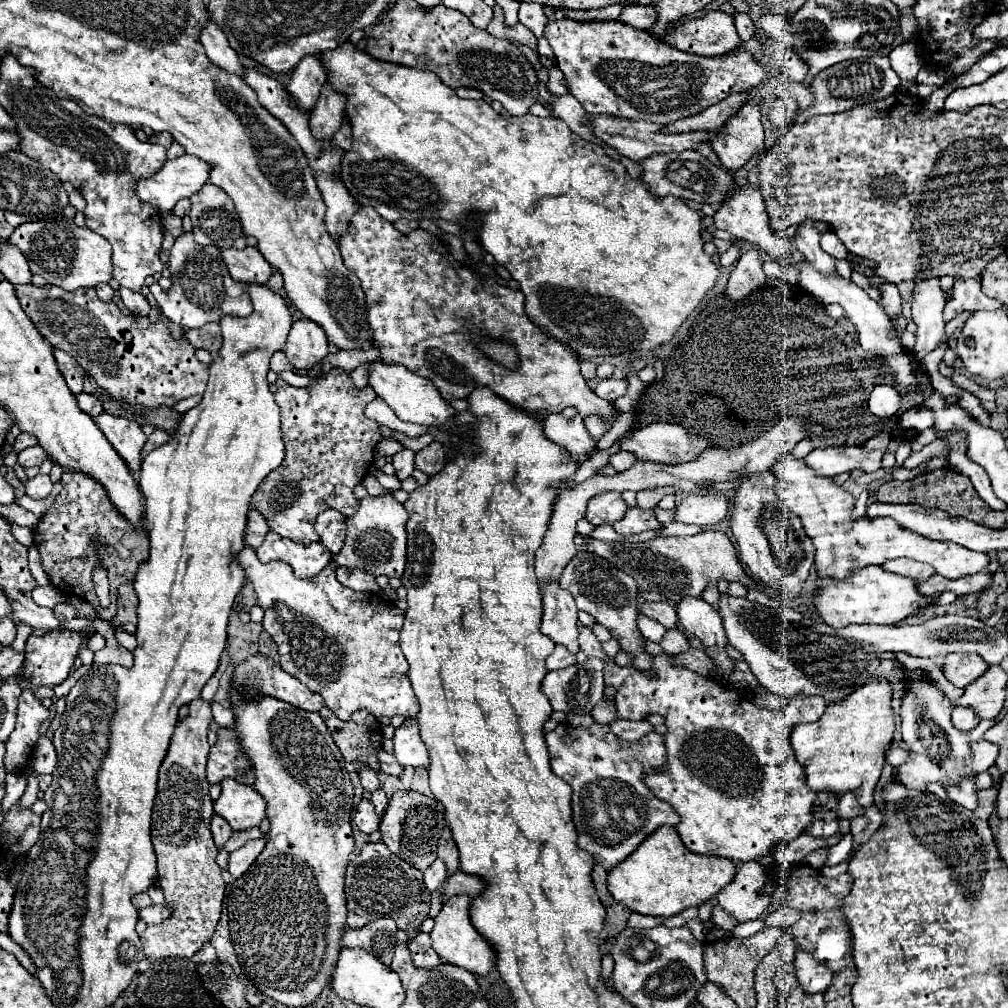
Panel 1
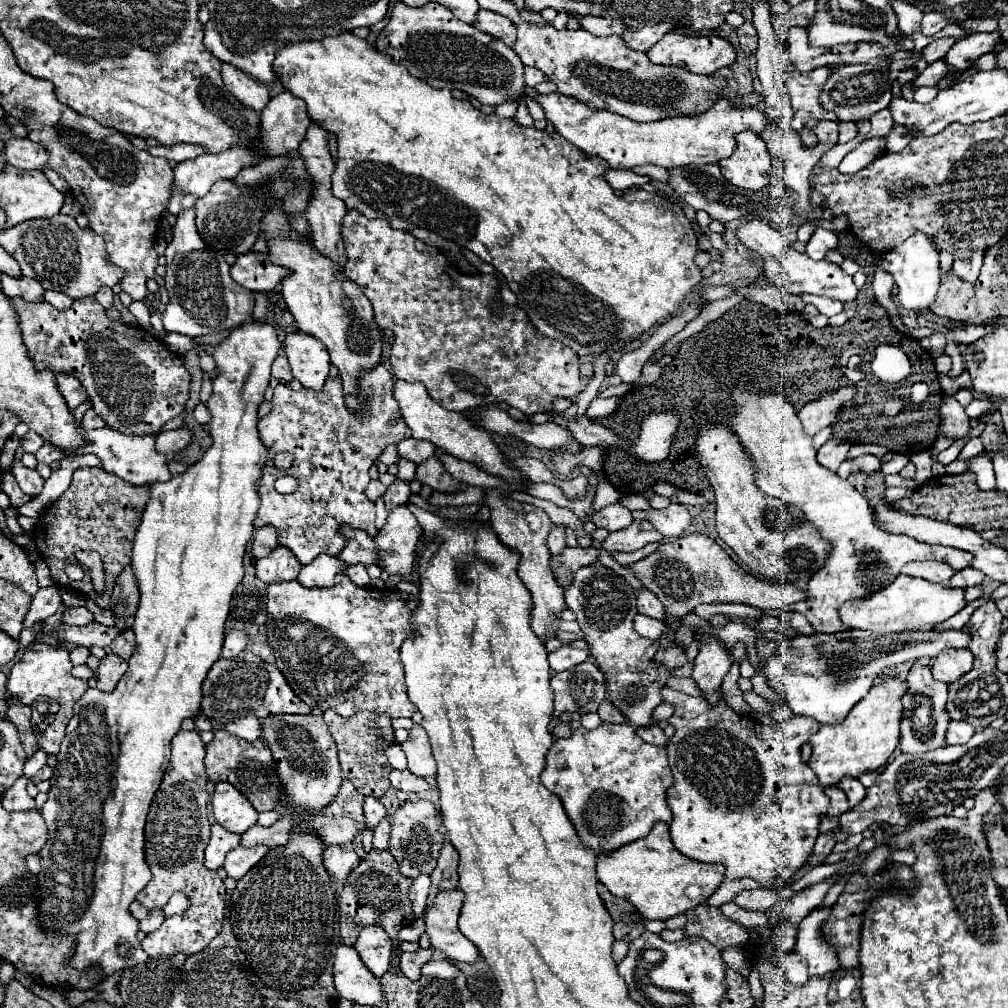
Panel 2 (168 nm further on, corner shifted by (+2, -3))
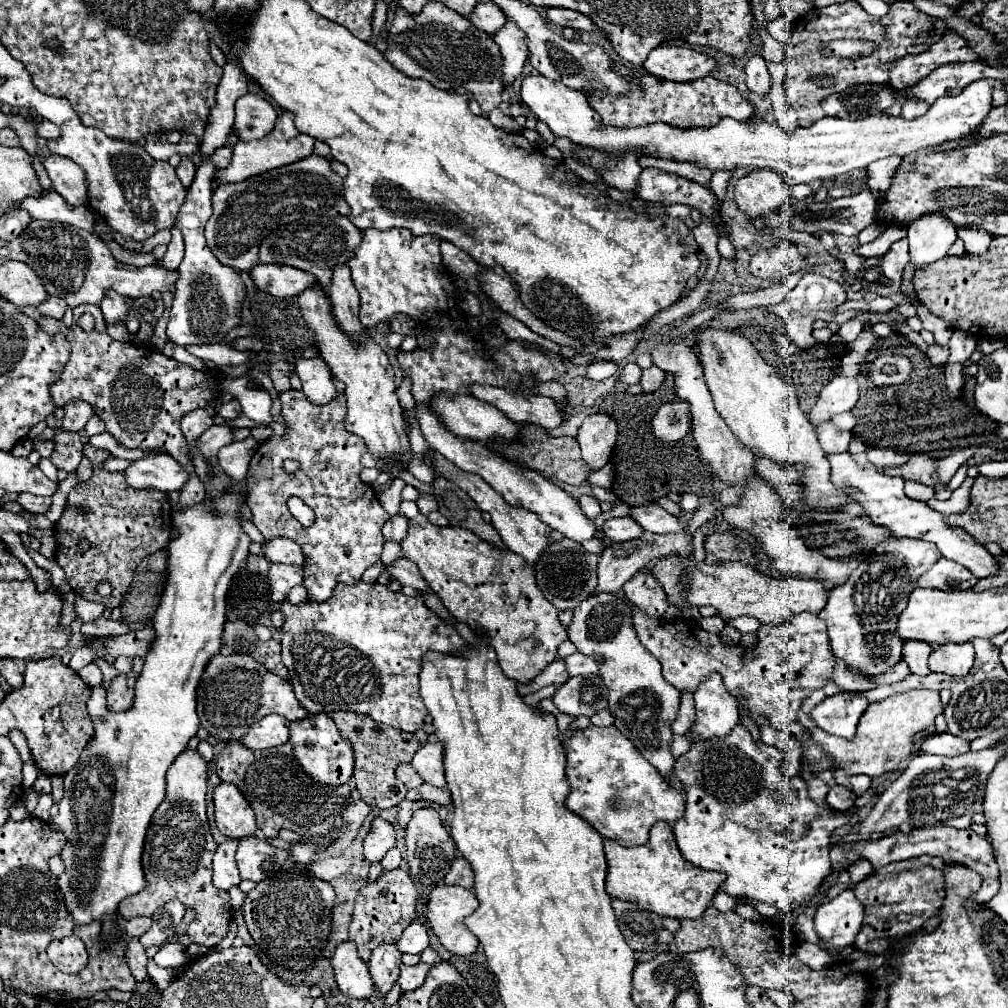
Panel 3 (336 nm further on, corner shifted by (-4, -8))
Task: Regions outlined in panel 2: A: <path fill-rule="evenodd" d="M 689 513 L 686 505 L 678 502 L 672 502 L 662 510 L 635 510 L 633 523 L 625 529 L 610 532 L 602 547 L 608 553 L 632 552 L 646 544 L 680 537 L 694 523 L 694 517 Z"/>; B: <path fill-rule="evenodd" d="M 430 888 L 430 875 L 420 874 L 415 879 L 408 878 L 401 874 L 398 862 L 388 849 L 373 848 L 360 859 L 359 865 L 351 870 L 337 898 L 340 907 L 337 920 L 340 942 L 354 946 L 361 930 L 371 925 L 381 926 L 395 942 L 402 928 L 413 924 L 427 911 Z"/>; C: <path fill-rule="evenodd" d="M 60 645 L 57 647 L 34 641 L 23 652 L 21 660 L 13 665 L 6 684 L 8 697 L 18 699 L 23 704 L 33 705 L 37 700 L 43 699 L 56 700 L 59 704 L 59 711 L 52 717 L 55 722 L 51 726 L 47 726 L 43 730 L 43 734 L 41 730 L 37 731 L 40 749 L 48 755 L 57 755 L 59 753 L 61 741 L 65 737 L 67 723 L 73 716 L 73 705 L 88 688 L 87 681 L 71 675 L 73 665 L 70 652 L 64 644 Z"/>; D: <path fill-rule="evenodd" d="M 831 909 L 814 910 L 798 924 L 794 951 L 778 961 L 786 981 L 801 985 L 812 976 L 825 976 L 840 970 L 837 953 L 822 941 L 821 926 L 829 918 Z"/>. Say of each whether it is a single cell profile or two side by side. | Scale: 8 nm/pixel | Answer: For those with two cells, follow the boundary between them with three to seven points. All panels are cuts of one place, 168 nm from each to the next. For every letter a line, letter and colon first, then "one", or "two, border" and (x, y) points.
A: two, border (634, 519), (643, 518), (649, 521), (665, 539)
B: two, border (413, 879), (408, 889), (408, 898), (412, 913), (416, 918)
C: one
D: two, border (793, 951), (804, 960), (807, 966), (807, 973), (810, 976)

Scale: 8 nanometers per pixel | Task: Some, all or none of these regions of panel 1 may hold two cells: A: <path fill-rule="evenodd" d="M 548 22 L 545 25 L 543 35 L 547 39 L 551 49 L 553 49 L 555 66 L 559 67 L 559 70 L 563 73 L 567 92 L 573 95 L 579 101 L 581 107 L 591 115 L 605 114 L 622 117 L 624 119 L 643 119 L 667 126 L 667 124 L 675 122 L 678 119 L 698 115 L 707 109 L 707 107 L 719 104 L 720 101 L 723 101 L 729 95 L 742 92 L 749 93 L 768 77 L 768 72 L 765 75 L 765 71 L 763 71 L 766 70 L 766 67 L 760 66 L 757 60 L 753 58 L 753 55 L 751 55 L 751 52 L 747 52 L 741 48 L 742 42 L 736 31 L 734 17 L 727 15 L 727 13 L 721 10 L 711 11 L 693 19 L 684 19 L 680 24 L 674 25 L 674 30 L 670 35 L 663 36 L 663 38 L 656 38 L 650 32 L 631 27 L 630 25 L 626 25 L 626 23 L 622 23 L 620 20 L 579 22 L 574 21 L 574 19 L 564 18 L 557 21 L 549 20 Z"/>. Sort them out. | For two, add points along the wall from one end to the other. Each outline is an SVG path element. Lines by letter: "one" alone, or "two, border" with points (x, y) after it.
A: two, border (662, 38), (668, 46), (703, 56), (718, 56), (740, 47)

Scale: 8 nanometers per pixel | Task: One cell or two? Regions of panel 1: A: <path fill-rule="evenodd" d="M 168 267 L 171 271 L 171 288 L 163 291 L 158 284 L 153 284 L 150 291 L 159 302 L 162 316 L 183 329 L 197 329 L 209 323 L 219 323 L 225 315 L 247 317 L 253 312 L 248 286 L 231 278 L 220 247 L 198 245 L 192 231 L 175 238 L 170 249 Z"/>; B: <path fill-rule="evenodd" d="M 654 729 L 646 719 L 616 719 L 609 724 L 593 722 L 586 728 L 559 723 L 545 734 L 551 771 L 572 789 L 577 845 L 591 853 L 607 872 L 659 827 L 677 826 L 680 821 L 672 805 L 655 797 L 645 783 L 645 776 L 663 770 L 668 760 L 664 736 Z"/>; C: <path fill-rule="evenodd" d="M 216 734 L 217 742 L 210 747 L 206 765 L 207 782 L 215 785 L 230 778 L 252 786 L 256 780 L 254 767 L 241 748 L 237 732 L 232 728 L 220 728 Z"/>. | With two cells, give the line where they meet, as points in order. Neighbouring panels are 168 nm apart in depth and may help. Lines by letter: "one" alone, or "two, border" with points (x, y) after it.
A: one
B: two, border (609, 724), (608, 727), (615, 734), (628, 741), (639, 740), (647, 732), (653, 732)
C: one

